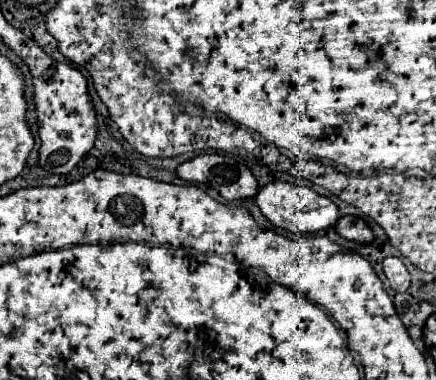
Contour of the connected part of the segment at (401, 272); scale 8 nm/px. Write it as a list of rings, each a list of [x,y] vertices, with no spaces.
[[[386,257],[382,261],[382,267],[384,267],[384,273],[386,273],[386,277],[390,281],[390,287],[394,291],[404,293],[410,287],[410,273],[398,257]]]

